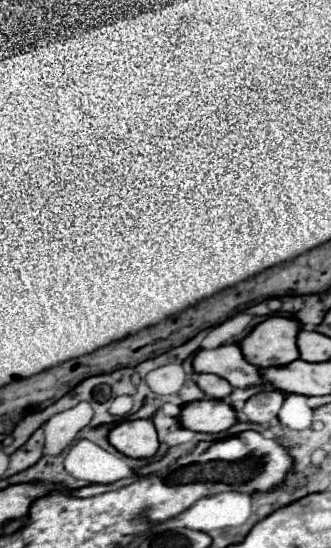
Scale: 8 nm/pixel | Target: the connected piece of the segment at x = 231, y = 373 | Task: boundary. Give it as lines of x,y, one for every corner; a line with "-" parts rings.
224,344
214,350
198,350
194,354
194,372
198,374
216,374
228,380
234,388
252,388
268,384
260,368
242,358
238,344

